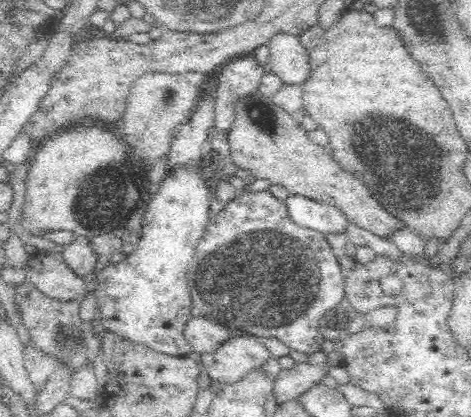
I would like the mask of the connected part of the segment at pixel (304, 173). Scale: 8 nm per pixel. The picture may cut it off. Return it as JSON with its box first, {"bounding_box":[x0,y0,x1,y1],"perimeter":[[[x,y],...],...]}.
{"bounding_box":[224,89,399,238],"perimeter":[[[258,89],[231,101],[232,123],[224,129],[224,139],[230,154],[228,161],[239,169],[246,169],[250,179],[270,180],[281,185],[291,195],[316,199],[340,207],[358,227],[374,235],[386,238],[388,231],[399,223],[385,212],[358,179],[348,175],[333,158],[328,148],[313,143],[299,120],[276,106],[272,97],[266,97]]]}

